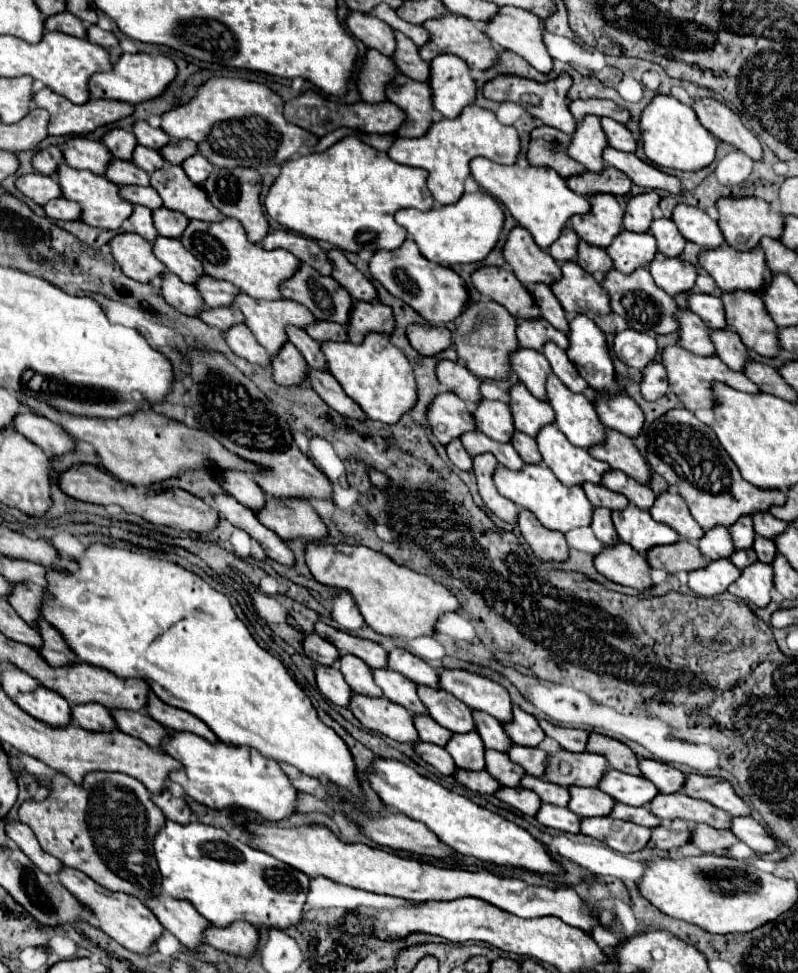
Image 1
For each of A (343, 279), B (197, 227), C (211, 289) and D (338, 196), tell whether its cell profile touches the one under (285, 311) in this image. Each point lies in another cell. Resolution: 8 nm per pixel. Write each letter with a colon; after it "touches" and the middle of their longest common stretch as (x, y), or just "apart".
A: apart
B: touches (258, 298)
C: touches (234, 297)
D: apart

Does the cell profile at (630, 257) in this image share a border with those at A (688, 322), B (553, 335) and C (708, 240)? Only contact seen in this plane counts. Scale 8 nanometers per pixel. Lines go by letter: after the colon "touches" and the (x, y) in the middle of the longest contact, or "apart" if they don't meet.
A: apart
B: apart
C: apart

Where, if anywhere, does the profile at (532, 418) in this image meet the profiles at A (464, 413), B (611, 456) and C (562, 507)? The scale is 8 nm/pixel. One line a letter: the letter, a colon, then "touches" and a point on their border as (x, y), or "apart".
A: apart
B: apart
C: apart

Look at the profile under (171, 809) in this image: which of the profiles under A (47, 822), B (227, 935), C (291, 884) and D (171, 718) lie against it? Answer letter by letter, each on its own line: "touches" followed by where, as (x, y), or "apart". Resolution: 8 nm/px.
A: touches (158, 807)
B: apart
C: touches (177, 822)
D: apart

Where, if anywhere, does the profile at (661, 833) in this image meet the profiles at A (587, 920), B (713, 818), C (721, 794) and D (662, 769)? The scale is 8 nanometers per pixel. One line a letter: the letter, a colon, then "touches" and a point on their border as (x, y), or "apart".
A: apart
B: touches (679, 819)
C: apart
D: apart

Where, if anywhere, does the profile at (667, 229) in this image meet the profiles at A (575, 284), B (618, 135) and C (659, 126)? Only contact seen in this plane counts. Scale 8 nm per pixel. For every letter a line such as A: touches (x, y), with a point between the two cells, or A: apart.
A: apart
B: apart
C: apart

